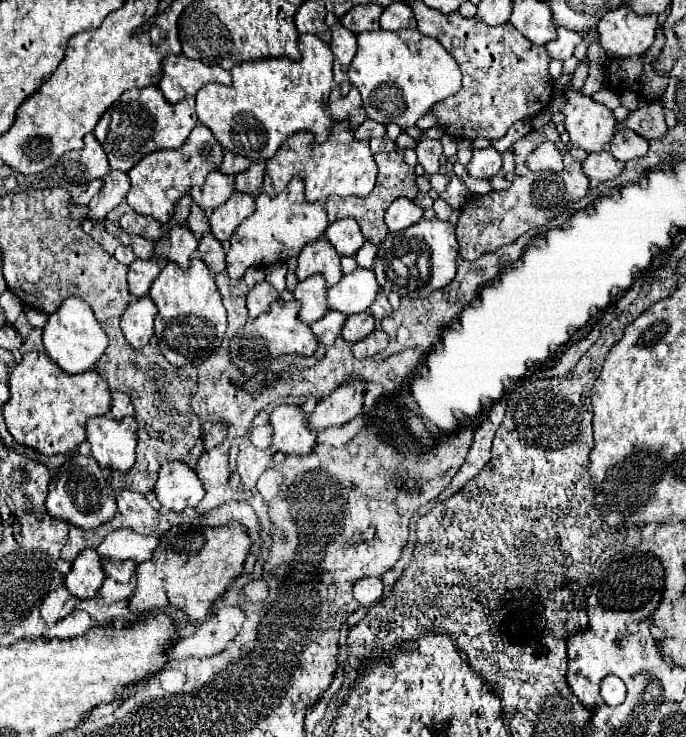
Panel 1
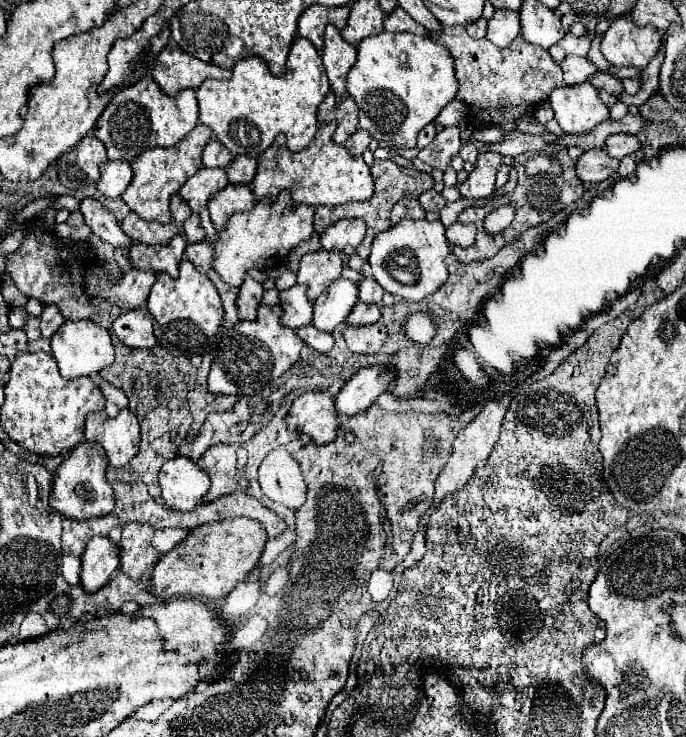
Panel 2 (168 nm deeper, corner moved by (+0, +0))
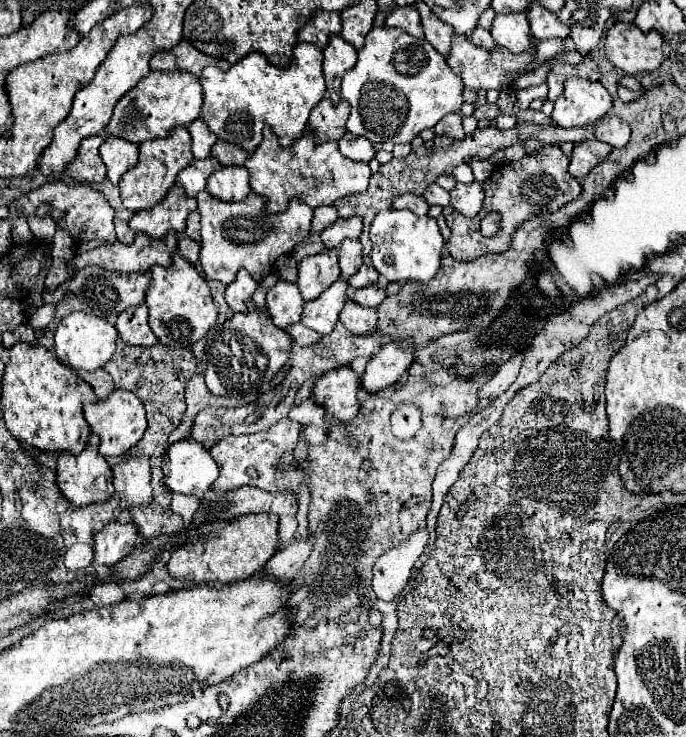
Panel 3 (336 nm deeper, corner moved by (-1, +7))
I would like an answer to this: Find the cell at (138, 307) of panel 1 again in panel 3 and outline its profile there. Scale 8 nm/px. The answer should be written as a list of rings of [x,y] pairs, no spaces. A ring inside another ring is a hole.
[[[146,305],[132,307],[118,315],[116,329],[124,343],[128,345],[140,345],[140,347],[152,347],[156,345],[156,337],[152,329],[148,327],[148,309]]]

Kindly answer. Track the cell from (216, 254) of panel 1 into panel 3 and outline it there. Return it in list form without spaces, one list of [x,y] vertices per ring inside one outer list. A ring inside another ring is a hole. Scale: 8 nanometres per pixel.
[[[182,235],[182,237],[178,237],[178,253],[180,253],[186,261],[196,263],[196,261],[198,261],[198,253],[200,253],[200,245],[198,245],[196,241],[192,241],[190,237]]]

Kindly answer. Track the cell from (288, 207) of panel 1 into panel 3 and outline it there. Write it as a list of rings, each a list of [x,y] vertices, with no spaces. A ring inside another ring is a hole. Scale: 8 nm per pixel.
[[[202,191],[198,197],[198,213],[202,223],[202,251],[200,265],[208,279],[224,285],[232,283],[240,269],[246,269],[254,281],[262,281],[272,269],[280,255],[294,251],[298,243],[310,233],[312,209],[300,199],[292,199],[282,213],[266,213],[264,199],[250,193],[244,201],[222,201]]]

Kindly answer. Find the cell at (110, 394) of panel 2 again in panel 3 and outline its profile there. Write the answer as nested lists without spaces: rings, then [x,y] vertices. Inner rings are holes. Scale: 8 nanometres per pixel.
[[[74,369],[78,373],[78,377],[82,377],[96,393],[98,399],[108,397],[108,393],[114,389],[114,381],[112,377],[104,371],[104,369],[96,369],[96,371],[84,371],[84,369]]]

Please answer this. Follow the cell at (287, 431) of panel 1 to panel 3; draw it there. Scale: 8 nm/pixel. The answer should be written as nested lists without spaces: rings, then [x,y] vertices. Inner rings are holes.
[[[350,365],[338,367],[326,375],[322,375],[314,385],[314,399],[322,405],[330,419],[348,423],[358,415],[360,391],[360,375],[354,373]]]

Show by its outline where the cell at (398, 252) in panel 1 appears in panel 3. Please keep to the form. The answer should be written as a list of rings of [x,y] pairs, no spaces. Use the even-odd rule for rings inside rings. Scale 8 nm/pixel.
[[[380,211],[370,227],[372,241],[372,265],[384,281],[428,281],[440,269],[440,253],[444,239],[440,235],[436,219],[424,215],[418,217],[412,211]]]

